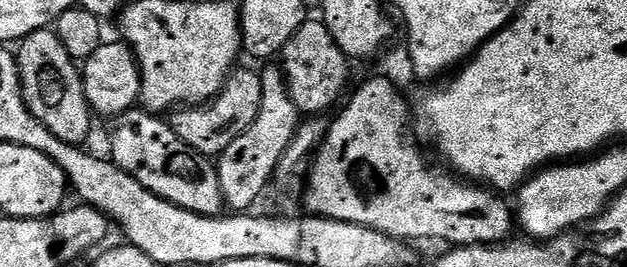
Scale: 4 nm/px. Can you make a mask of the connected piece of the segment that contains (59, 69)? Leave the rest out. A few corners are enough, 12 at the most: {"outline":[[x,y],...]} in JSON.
{"outline":[[50,29],[17,44],[30,118],[85,144],[90,102],[79,64]]}

